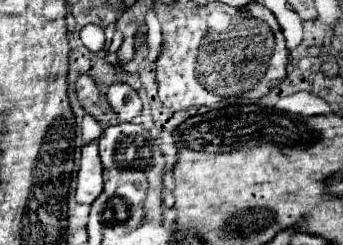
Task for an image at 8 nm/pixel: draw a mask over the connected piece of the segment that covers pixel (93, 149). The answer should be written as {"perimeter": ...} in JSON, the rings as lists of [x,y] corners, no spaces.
{"perimeter":[[[97,142],[85,144],[81,150],[81,166],[77,172],[75,200],[79,204],[91,204],[101,190],[103,190],[103,178],[101,178],[101,160],[97,152]]]}

